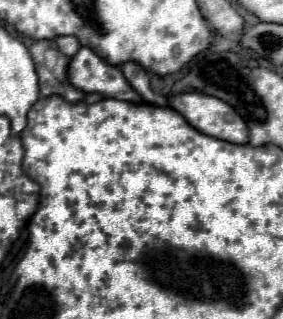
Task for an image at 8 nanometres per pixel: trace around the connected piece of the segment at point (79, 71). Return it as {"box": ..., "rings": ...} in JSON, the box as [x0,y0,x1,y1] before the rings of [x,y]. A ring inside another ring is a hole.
{"box":[68,47,142,103],"rings":[[[80,47],[80,51],[70,59],[68,81],[84,93],[100,93],[106,99],[120,99],[124,91],[124,101],[140,103],[142,97],[128,85],[120,67],[102,61],[90,47]]]}

